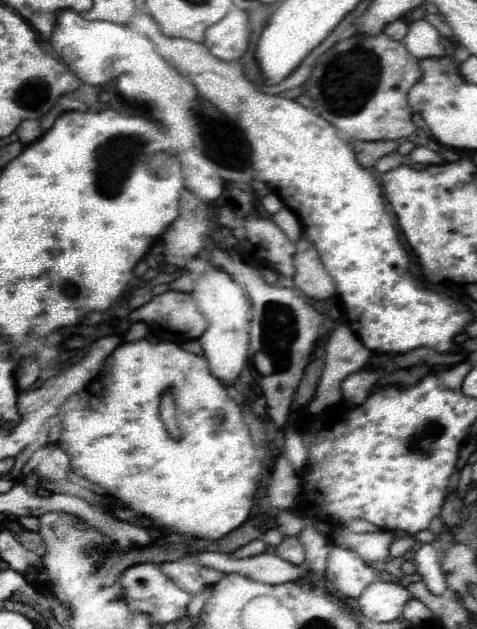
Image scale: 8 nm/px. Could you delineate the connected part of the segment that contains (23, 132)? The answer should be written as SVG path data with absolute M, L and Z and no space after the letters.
M25 120L25 122L21 122L21 126L17 128L17 136L19 136L19 140L21 140L23 144L35 142L41 134L43 134L43 132L41 132L37 120Z

